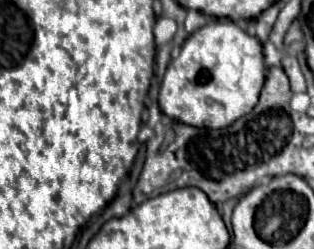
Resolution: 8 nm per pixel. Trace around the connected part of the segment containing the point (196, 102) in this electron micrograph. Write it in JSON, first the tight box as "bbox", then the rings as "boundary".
{"bbox":[159,20,267,128],"boundary":[[[211,20],[183,42],[181,54],[167,66],[159,90],[159,108],[183,124],[225,128],[255,108],[265,74],[267,66],[259,38],[247,34],[233,20]]]}

